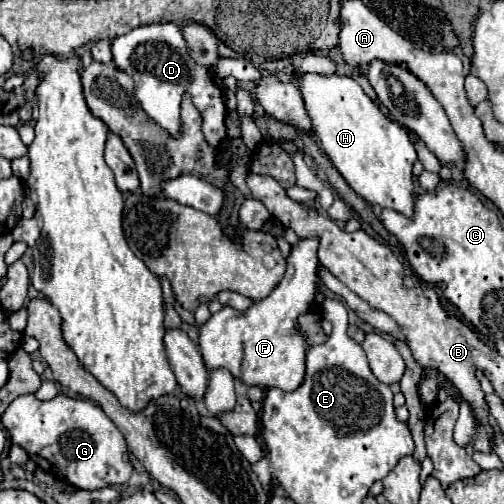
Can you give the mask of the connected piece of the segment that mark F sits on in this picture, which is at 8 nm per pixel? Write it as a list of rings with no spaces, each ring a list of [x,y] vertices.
[[[300,239],[298,245],[292,247],[284,279],[268,297],[256,301],[246,313],[222,307],[200,325],[198,345],[208,371],[224,367],[246,385],[278,387],[282,391],[294,391],[304,381],[308,345],[296,331],[296,317],[310,307],[316,295],[316,249],[318,239]]]

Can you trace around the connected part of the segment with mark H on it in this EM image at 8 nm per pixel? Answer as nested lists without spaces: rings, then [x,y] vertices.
[[[304,73],[298,79],[298,87],[312,119],[316,139],[346,183],[368,203],[390,207],[410,217],[414,209],[412,165],[416,161],[416,149],[408,133],[382,115],[376,103],[348,75]]]

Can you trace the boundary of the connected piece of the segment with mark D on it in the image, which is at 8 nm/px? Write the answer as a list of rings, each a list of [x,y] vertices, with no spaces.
[[[174,23],[142,25],[118,37],[112,43],[112,53],[118,69],[134,77],[136,83],[134,97],[140,101],[142,109],[148,113],[152,121],[164,127],[170,135],[180,137],[180,101],[182,93],[190,91],[194,105],[202,115],[202,133],[208,139],[208,143],[216,147],[226,137],[226,125],[224,125],[226,105],[222,93],[208,75],[208,69],[192,61],[178,25]]]

